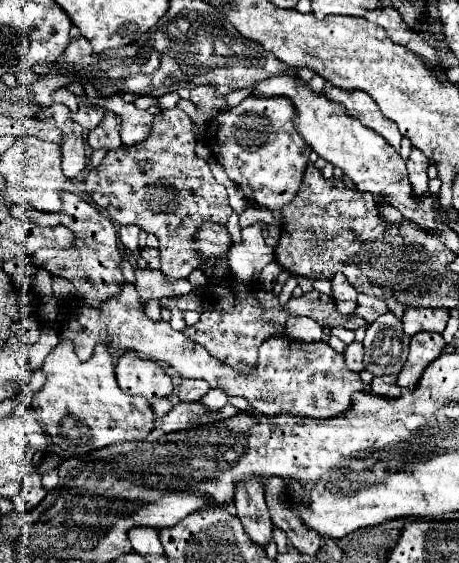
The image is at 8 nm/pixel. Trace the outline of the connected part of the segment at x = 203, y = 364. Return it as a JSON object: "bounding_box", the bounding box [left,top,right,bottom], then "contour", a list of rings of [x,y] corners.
{"bounding_box":[59,282,365,418],"contour":[[[127,282],[123,284],[123,288],[117,296],[103,302],[103,308],[87,308],[85,312],[73,312],[71,320],[63,320],[63,324],[67,324],[67,326],[63,326],[59,330],[59,336],[61,336],[61,340],[73,342],[75,354],[79,356],[79,360],[89,360],[93,354],[93,348],[97,344],[105,344],[111,350],[135,350],[145,358],[155,358],[157,362],[165,362],[167,366],[175,368],[175,372],[181,378],[193,378],[193,380],[203,378],[209,382],[211,388],[225,390],[227,396],[241,396],[241,398],[249,400],[253,412],[257,412],[257,414],[263,412],[263,414],[271,416],[275,412],[293,412],[295,416],[301,416],[301,418],[329,418],[329,416],[335,416],[337,412],[345,412],[351,406],[351,394],[353,392],[365,390],[365,384],[361,382],[359,374],[351,372],[345,366],[343,354],[337,354],[329,344],[325,344],[325,342],[301,342],[301,340],[293,340],[293,338],[281,336],[281,334],[269,338],[263,344],[261,352],[265,352],[265,358],[261,354],[255,372],[249,376],[241,376],[241,374],[233,372],[231,368],[227,368],[227,364],[221,364],[219,360],[209,356],[209,352],[203,346],[191,342],[183,332],[173,330],[165,320],[157,320],[157,322],[149,320],[145,316],[144,305],[139,300],[139,294],[135,292],[135,286],[127,284]]]}

